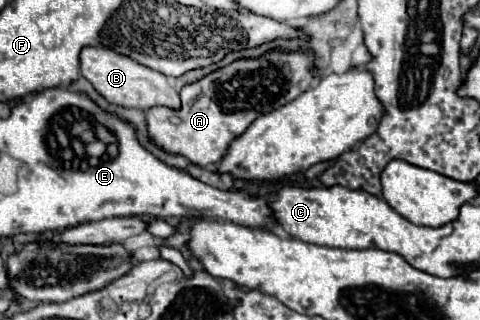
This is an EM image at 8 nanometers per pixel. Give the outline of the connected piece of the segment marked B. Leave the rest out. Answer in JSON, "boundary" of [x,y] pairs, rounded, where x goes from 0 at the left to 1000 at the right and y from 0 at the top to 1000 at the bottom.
{"boundary":[[[177,150],[169,163],[169,238],[177,238],[194,275],[231,325],[256,338],[310,344],[319,331],[344,331],[356,344],[377,344],[377,306],[365,275],[356,275],[348,238],[315,219],[265,175],[252,175],[227,150]]]}

